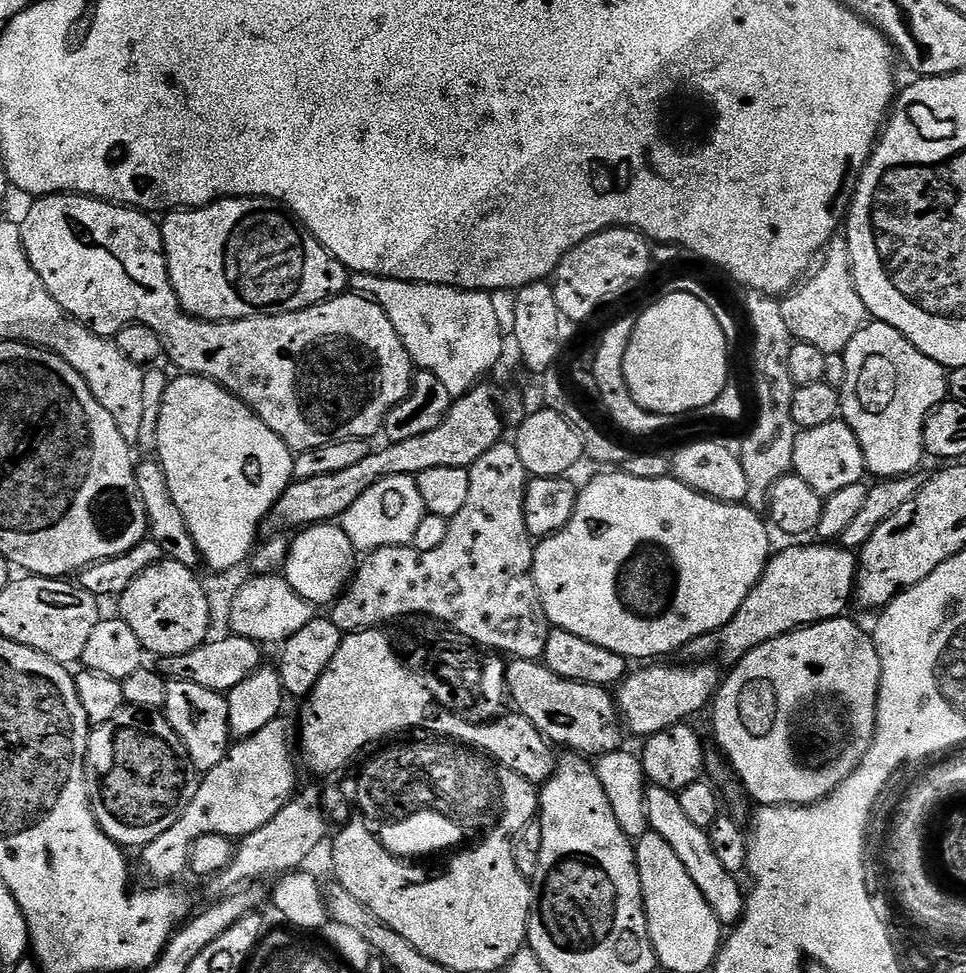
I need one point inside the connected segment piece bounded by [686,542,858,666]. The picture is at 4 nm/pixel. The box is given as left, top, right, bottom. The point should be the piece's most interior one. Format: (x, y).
(800, 586)

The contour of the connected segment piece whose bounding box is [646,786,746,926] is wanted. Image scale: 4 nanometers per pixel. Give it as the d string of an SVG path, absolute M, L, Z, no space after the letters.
M655 786L647 789L648 827L657 832L669 844L670 850L678 854L682 866L686 866L686 874L694 878L694 886L702 890L702 898L710 902L710 910L719 918L721 925L735 926L744 914L745 889L740 889L737 873L726 870L722 861L714 854L714 846L710 846L710 838L705 829L694 826L694 821L682 811L682 802L677 793Z

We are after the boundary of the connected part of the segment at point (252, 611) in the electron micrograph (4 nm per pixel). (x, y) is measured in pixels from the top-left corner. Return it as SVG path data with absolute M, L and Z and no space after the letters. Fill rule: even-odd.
M253 575L240 588L232 604L229 631L235 636L250 638L259 644L281 644L313 619L313 605L302 599L283 575Z

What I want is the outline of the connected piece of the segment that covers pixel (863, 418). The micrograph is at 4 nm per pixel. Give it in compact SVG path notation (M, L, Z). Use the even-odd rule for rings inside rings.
M869 322L860 328L858 334L854 334L854 338L850 338L850 342L844 347L843 355L846 364L846 376L844 384L838 388L840 394L840 416L844 423L850 426L850 430L854 430L854 434L862 446L865 469L867 469L871 475L873 472L873 477L876 478L913 475L913 473L919 469L916 467L918 467L923 460L926 460L926 453L924 451L924 424L928 421L930 413L933 412L939 404L943 404L945 400L949 399L948 372L941 364L934 362L934 358L926 358L926 354L919 352L902 333L898 330L894 330L894 326L886 326L879 322Z

